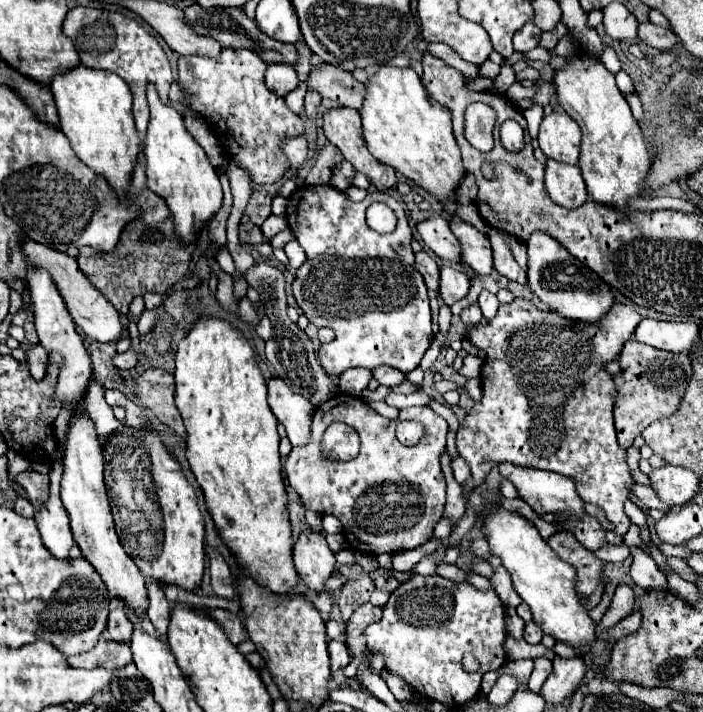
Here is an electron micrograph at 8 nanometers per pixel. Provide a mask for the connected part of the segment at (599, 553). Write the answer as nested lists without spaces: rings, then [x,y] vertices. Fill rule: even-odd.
[[[610,543],[602,545],[600,549],[596,549],[592,553],[594,553],[594,557],[598,557],[604,563],[616,563],[616,561],[620,561],[618,555],[622,555],[622,559],[626,559],[630,555],[630,551],[628,551],[626,545],[610,545]]]

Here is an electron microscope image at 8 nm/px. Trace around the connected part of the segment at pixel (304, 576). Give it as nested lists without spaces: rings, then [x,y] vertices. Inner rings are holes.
[[[304,529],[294,543],[294,563],[300,579],[310,591],[322,591],[324,581],[334,571],[334,553],[330,551],[322,533]]]

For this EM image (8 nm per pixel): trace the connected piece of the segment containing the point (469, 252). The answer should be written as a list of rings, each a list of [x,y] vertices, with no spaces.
[[[452,217],[450,229],[462,245],[462,259],[478,273],[488,275],[492,267],[492,245],[486,235],[478,233],[470,223],[462,221],[460,217]]]

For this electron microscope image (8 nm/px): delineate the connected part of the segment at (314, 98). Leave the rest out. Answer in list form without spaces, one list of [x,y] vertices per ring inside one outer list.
[[[306,91],[306,97],[304,97],[304,105],[306,105],[306,113],[312,121],[316,121],[318,117],[318,105],[320,105],[320,93],[316,91]]]

